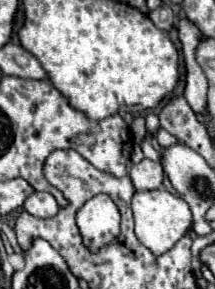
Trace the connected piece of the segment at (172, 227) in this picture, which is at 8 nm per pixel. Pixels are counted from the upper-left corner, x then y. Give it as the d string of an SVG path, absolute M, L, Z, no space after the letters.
M164 187L152 189L152 191L136 191L132 197L132 213L134 213L134 223L136 223L136 237L154 255L162 255L170 247L174 247L174 243L182 235L186 235L188 227L192 225L192 213L190 213L188 203L178 195L172 195Z

